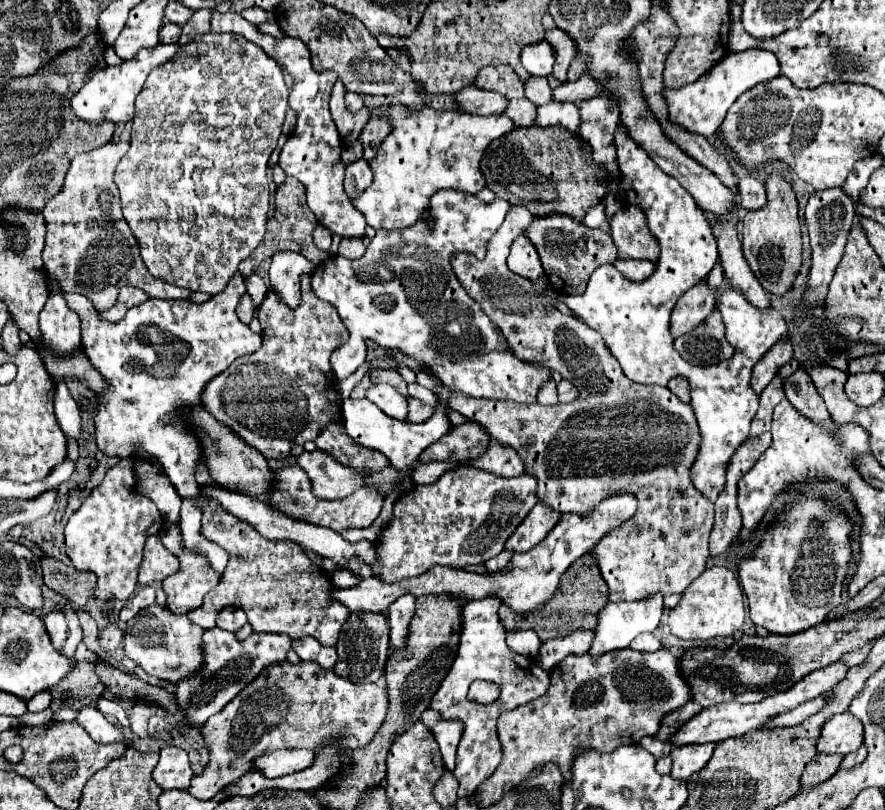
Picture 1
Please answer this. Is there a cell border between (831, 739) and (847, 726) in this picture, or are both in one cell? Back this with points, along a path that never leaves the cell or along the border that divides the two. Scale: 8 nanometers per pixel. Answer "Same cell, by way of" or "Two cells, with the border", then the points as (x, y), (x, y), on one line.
Same cell, by way of (839, 737)

